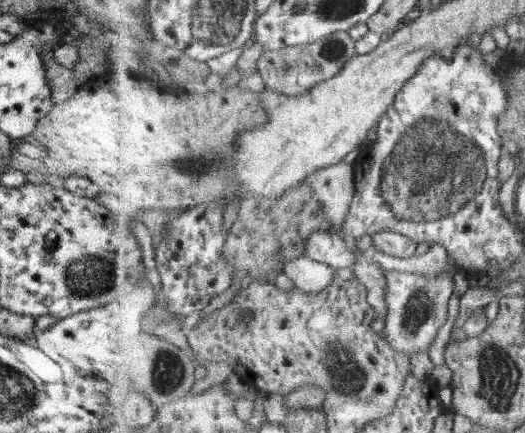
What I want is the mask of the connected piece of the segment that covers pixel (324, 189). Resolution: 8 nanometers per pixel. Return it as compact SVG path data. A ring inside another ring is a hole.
M343 161L316 169L302 185L309 186L314 191L314 197L323 204L331 226L327 231L331 234L343 235L343 225L346 223L355 196L355 169L353 164Z

